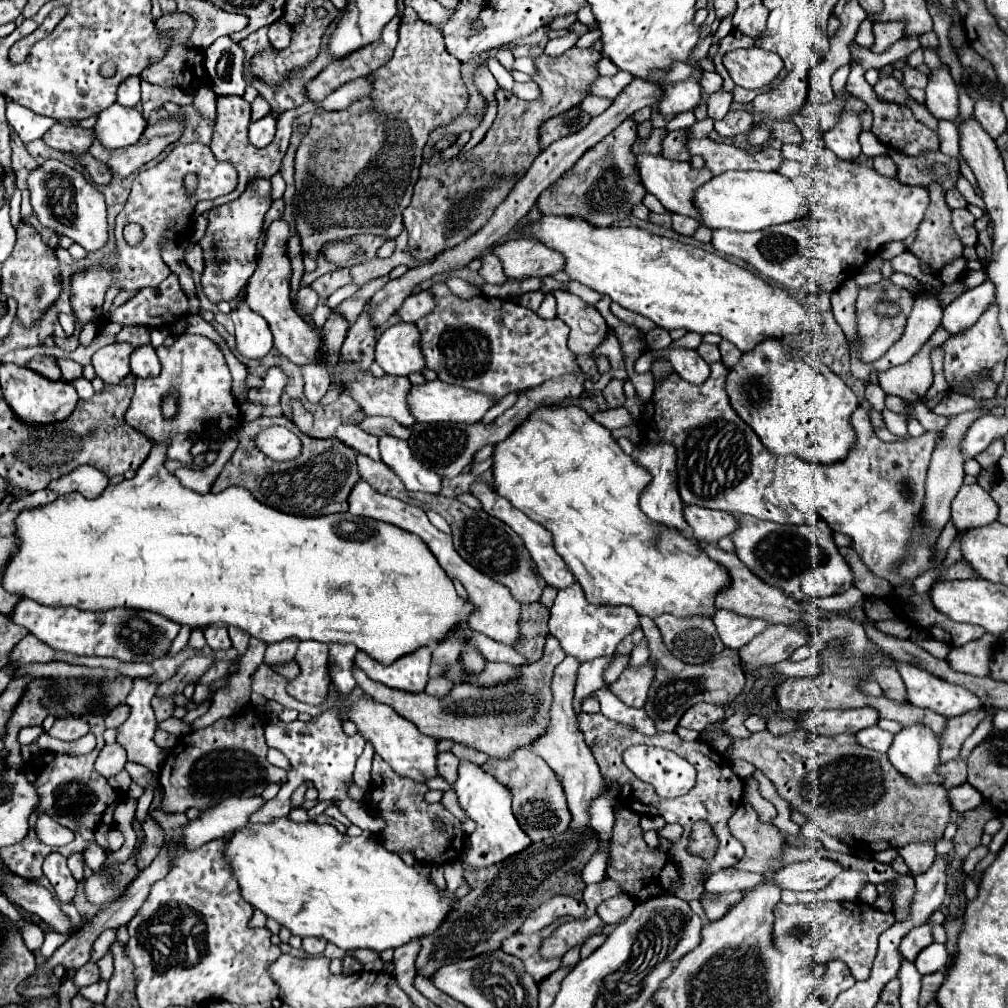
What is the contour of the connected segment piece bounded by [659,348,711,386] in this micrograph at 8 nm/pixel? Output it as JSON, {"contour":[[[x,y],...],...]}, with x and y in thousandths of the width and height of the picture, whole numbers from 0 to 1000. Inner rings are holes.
{"contour":[[[670,345],[670,347],[656,347],[654,351],[662,353],[664,359],[668,359],[670,369],[684,381],[695,383],[703,375],[703,371],[705,371],[703,361],[691,351],[691,347]]]}

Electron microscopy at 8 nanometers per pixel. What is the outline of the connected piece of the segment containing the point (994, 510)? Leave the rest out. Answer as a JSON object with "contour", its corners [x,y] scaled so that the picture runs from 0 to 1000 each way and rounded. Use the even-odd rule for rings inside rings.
{"contour":[[[955,480],[943,500],[943,514],[951,526],[985,520],[989,512],[991,502],[971,480]]]}

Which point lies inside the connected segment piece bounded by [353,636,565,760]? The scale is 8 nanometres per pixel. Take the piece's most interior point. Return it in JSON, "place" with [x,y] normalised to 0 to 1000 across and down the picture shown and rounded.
{"place":[493,714]}

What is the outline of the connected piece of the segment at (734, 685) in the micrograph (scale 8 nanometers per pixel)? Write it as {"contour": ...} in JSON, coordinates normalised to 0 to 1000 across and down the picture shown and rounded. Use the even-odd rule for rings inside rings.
{"contour":[[[634,613],[636,623],[640,627],[640,633],[644,635],[646,643],[646,657],[652,661],[652,673],[648,677],[648,685],[644,685],[644,696],[640,698],[642,710],[650,716],[650,722],[654,726],[670,726],[676,710],[689,700],[691,696],[703,696],[703,698],[713,698],[721,700],[729,692],[739,688],[739,671],[733,661],[733,651],[727,645],[717,645],[711,653],[699,659],[680,659],[664,645],[660,645],[660,639],[656,637],[654,625],[646,613]]]}

